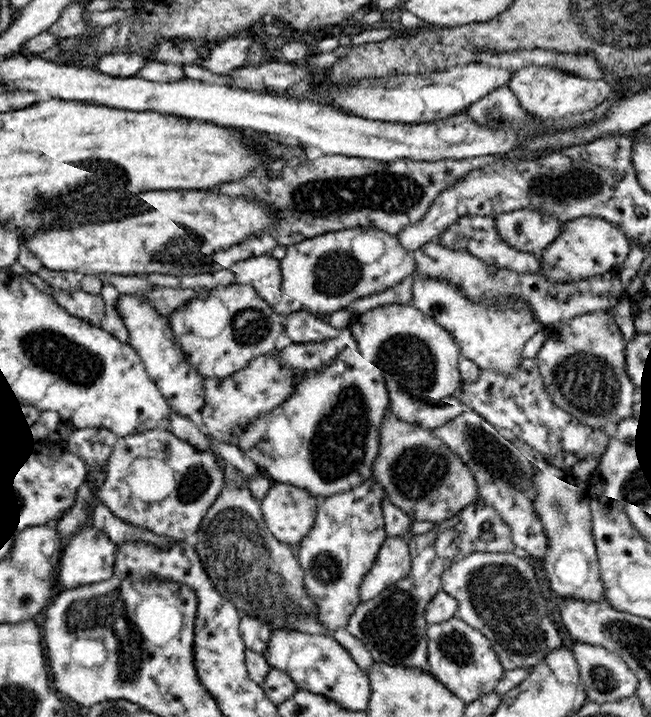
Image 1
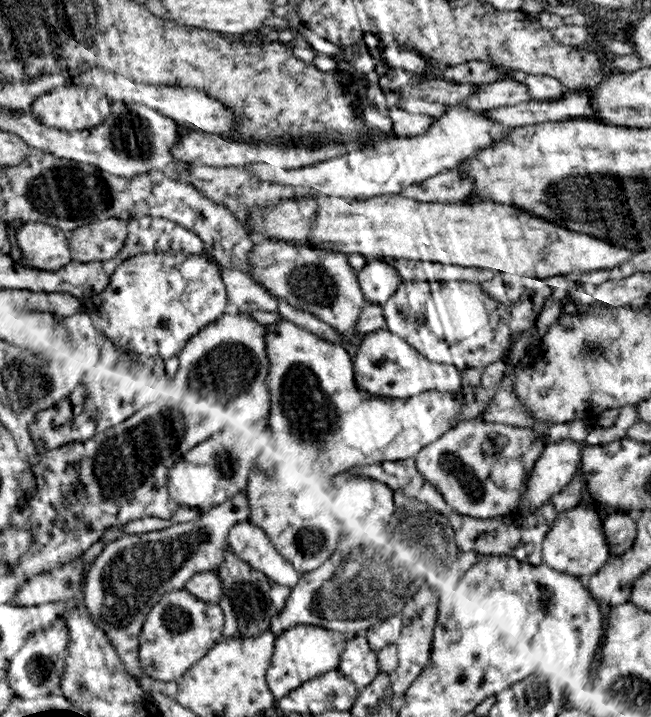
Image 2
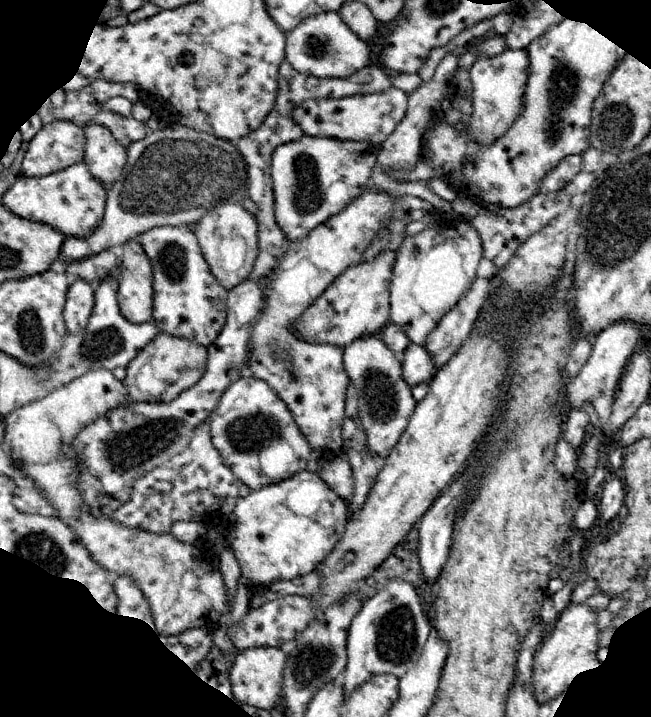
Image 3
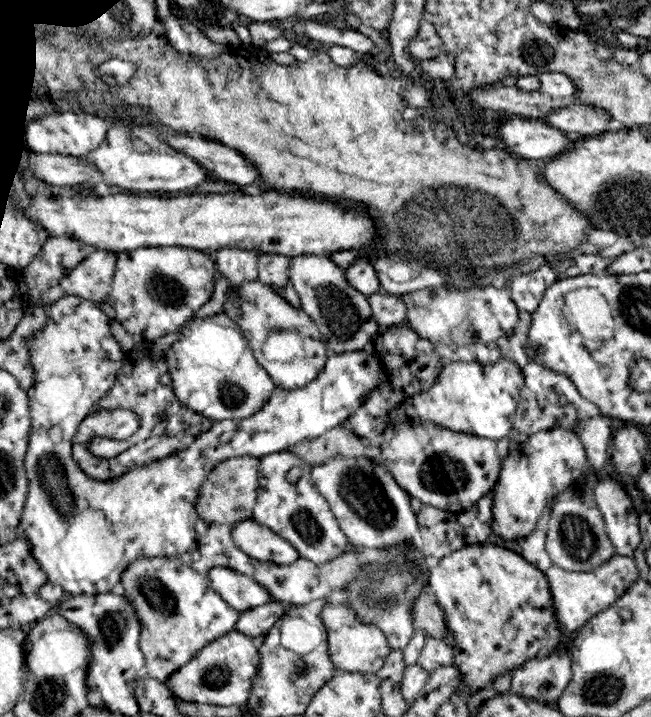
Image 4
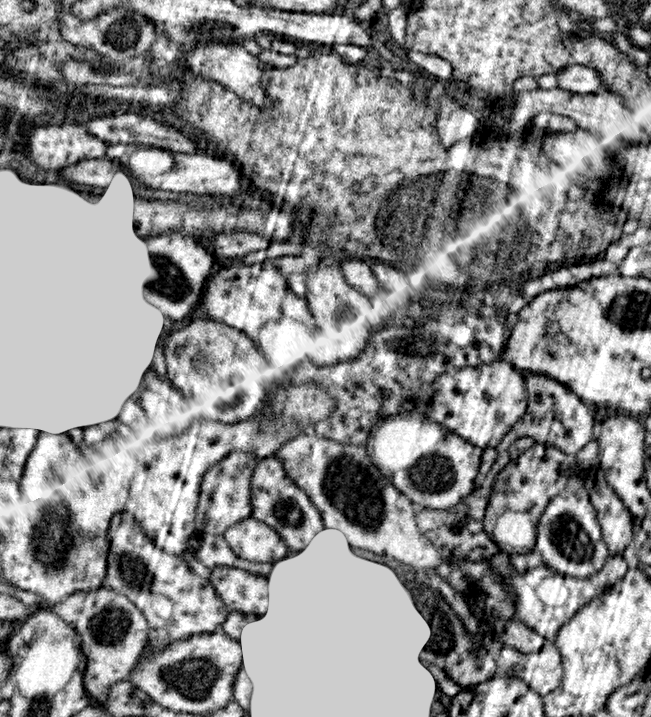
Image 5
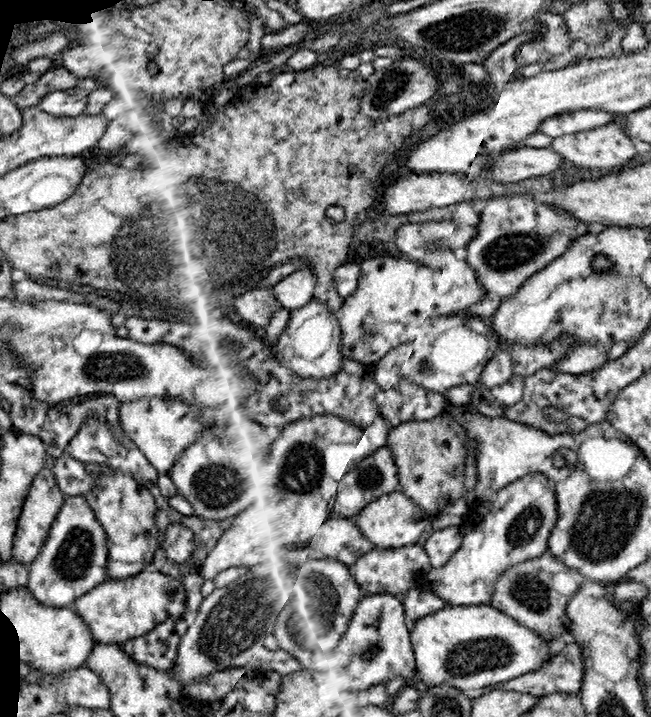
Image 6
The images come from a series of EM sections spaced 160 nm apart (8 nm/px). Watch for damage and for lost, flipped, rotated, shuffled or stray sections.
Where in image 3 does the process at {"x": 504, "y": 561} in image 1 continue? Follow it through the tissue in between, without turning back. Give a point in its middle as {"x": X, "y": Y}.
{"x": 110, "y": 339}

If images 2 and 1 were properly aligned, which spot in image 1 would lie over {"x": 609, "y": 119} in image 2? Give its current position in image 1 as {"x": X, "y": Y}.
{"x": 47, "y": 104}

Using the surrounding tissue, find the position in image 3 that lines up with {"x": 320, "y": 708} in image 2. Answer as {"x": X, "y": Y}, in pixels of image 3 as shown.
{"x": 39, "y": 143}

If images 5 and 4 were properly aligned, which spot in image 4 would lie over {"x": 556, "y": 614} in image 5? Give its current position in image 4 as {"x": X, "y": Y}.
{"x": 561, "y": 611}

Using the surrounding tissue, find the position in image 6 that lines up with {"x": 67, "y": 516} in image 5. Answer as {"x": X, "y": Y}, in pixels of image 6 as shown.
{"x": 578, "y": 494}

